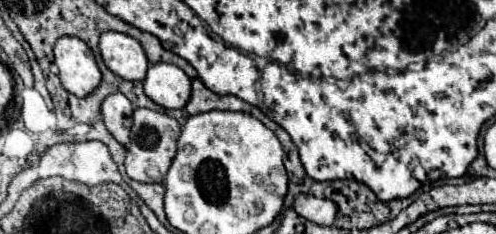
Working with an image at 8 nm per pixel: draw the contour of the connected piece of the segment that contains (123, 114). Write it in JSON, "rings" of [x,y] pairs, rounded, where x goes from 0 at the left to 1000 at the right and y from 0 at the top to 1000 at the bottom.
{"rings":[[[232,393],[212,419],[204,453],[204,504],[216,556],[248,615],[260,615],[260,556],[268,530],[268,444],[244,393]]]}

